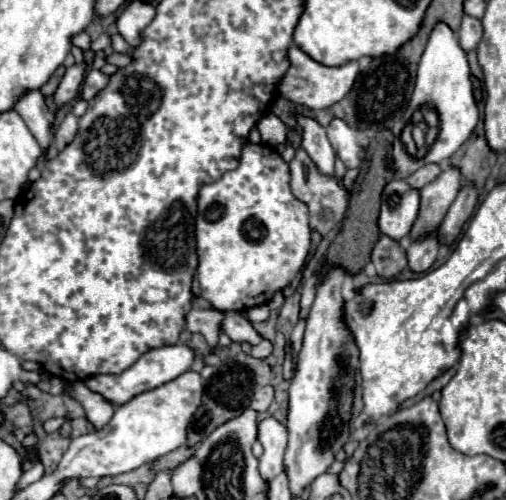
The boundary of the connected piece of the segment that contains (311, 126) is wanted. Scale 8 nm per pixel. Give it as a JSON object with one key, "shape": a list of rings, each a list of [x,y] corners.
{"shape":[[[299,117],[297,123],[303,129],[303,149],[309,153],[319,173],[333,177],[335,175],[335,169],[333,169],[335,149],[331,147],[325,129],[315,119],[309,119],[309,117]]]}

